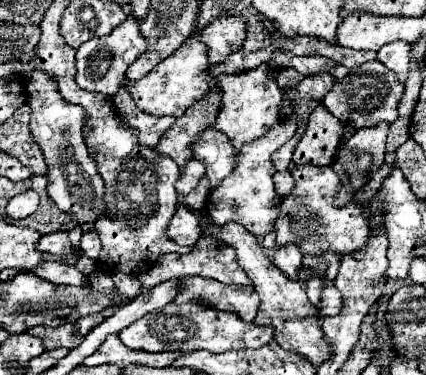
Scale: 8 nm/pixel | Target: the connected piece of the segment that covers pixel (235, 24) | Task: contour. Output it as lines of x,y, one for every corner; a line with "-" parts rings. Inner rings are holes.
227,16
227,18
215,18
201,34
199,40
209,48
207,56
211,64
223,62
223,58
241,48
245,40
245,18
239,16

